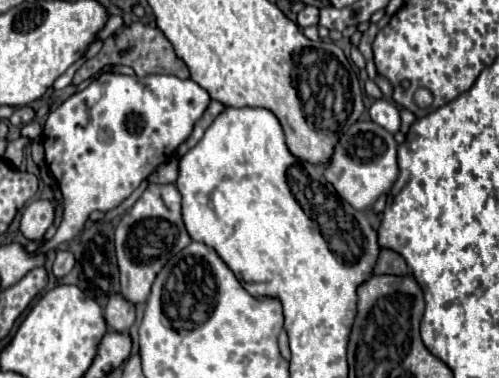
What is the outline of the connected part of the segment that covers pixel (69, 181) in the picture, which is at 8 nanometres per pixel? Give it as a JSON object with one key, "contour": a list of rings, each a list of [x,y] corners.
{"contour":[[[102,74],[98,80],[90,82],[86,90],[76,92],[64,104],[48,114],[44,124],[44,150],[46,164],[54,174],[60,192],[64,196],[64,218],[56,230],[56,236],[36,250],[45,254],[52,247],[72,240],[88,220],[90,212],[108,212],[124,202],[162,162],[170,160],[176,148],[190,138],[196,122],[202,118],[210,104],[210,96],[194,80],[180,80],[170,74],[150,74],[142,80],[138,76],[122,74]]]}

